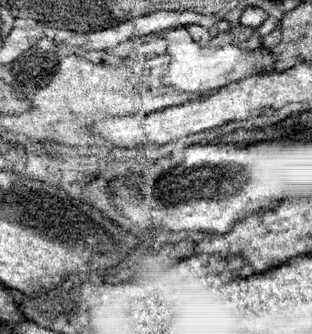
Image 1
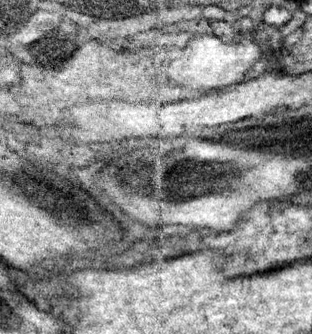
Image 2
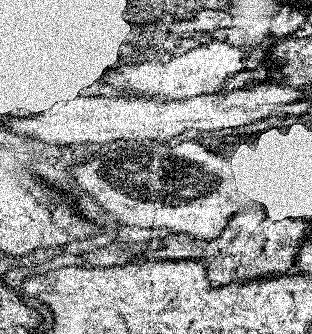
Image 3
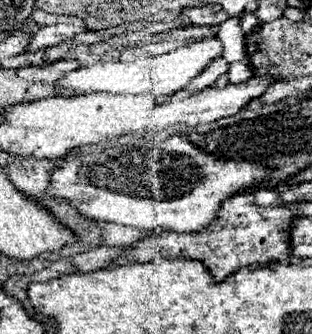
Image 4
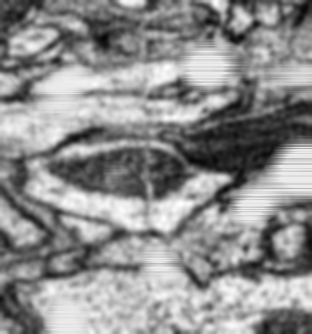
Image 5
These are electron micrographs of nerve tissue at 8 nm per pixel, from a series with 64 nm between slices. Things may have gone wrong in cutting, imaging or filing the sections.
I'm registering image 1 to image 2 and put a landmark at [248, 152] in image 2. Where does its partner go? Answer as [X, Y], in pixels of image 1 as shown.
[235, 154]

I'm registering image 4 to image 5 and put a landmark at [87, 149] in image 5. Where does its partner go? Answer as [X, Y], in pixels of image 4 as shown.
[94, 149]

